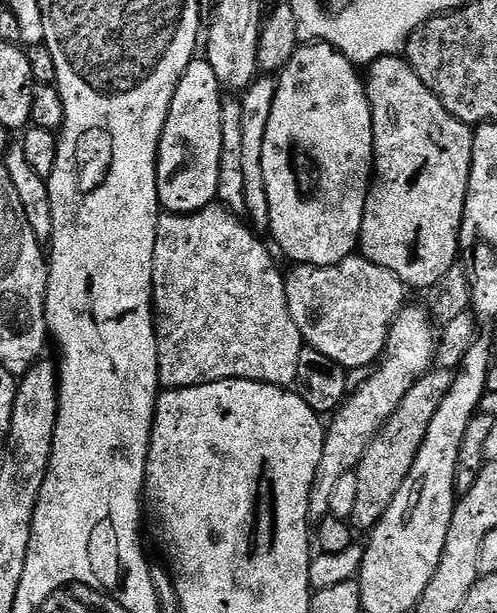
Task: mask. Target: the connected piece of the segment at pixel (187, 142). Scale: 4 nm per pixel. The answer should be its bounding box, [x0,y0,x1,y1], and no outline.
[157,58,223,216]

